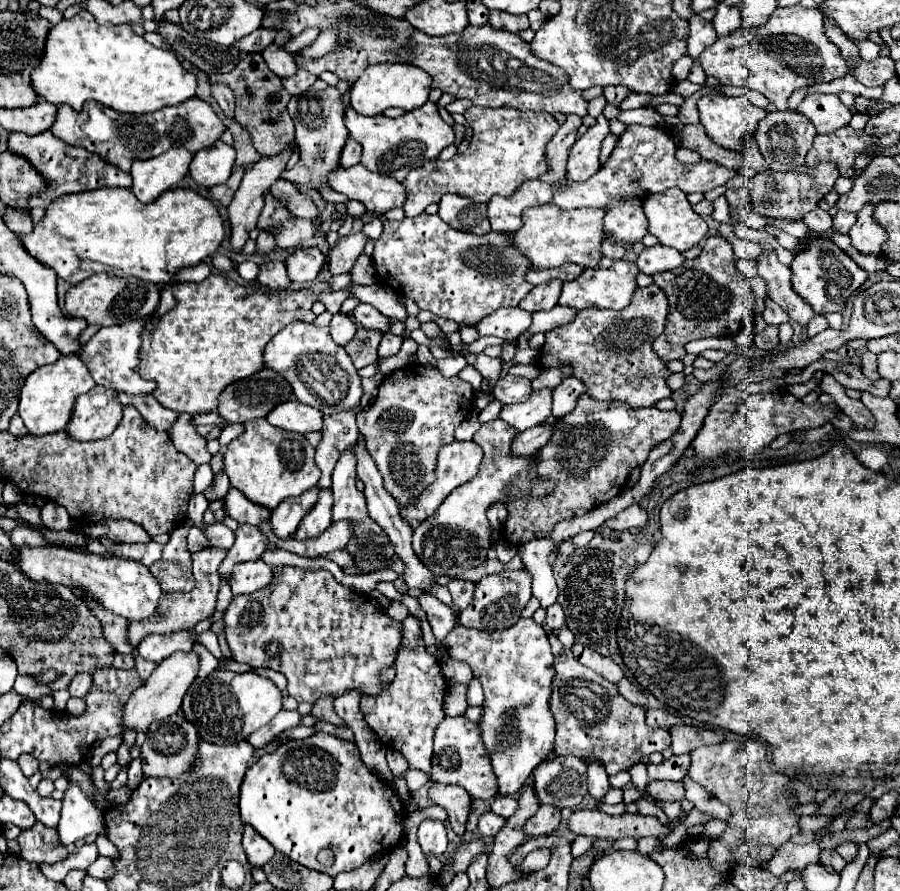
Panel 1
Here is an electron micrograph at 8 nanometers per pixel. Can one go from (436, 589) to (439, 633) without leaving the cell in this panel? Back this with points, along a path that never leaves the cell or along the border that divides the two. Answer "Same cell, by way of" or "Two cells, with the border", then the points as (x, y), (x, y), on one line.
Two cells, with the border (429, 592), (454, 611), (456, 626)

